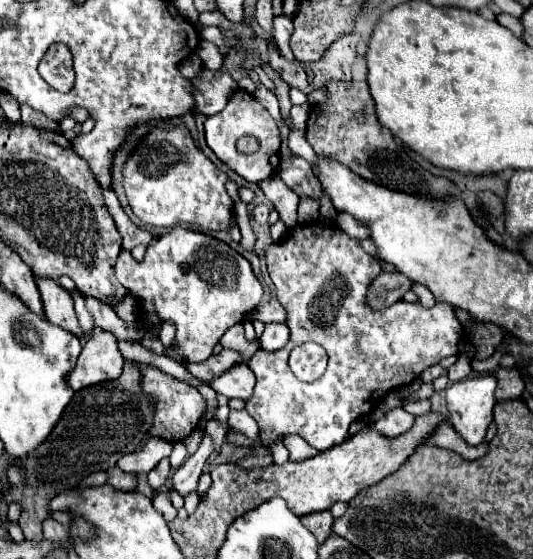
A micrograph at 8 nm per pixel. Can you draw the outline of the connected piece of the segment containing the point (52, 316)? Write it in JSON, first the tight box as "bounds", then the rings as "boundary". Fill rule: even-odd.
{"bounds":[36,277,84,339],"boundary":[[[36,277],[36,285],[38,285],[40,295],[42,295],[46,319],[82,339],[84,335],[82,335],[82,329],[80,329],[78,319],[74,315],[72,295],[52,277]]]}

